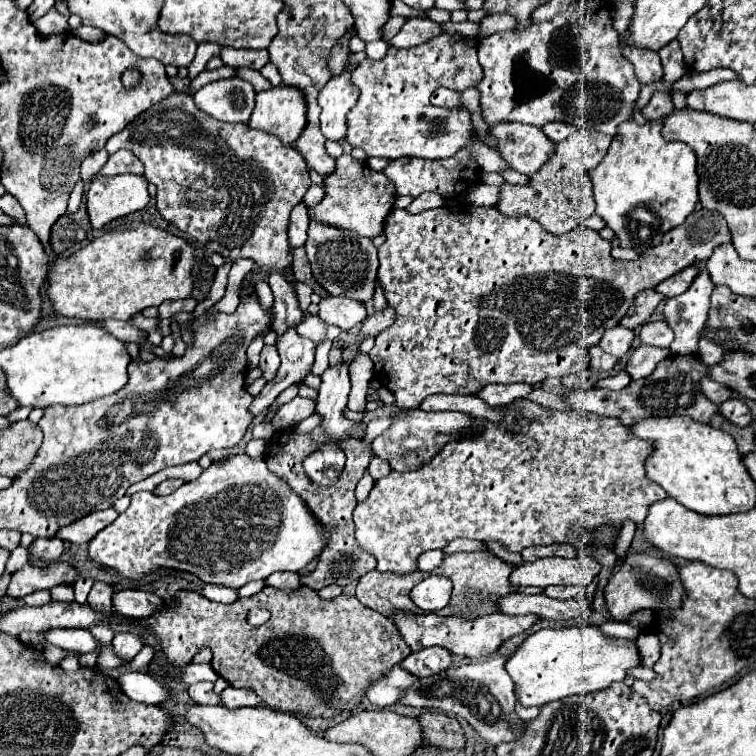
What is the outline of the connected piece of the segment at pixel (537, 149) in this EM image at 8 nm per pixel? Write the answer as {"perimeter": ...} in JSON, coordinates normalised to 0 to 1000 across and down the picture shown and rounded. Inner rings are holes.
{"perimeter":[[[656,163],[648,168],[648,181],[653,181],[661,208],[693,231],[709,229],[733,197],[733,189],[709,165]]]}

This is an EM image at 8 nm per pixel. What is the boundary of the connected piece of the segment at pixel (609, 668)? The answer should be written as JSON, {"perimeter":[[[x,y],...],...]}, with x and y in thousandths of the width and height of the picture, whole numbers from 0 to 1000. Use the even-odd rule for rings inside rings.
{"perimeter":[[[741,829],[701,840],[672,872],[669,888],[680,901],[685,930],[690,935],[717,935],[754,919],[802,911],[810,901],[823,901],[844,880],[847,866],[839,848],[799,843],[788,829]]]}

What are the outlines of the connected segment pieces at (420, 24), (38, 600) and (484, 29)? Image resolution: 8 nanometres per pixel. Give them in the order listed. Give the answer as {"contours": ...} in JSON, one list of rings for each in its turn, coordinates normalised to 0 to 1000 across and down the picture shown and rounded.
{"contours":[[[[537,22],[537,30],[526,41],[526,46],[521,46],[516,52],[516,60],[526,62],[526,65],[548,62],[548,60],[556,60],[556,57],[561,57],[569,49],[577,49],[582,44],[585,44],[582,33],[569,28],[569,25],[561,25],[561,22]]],[[[50,782],[50,784],[42,784],[42,787],[34,787],[29,792],[34,800],[61,800],[66,795],[66,784],[63,782]]],[[[653,19],[643,21],[635,28],[634,45],[628,49],[631,56],[638,52],[663,41],[679,40],[681,25],[672,19]]]]}

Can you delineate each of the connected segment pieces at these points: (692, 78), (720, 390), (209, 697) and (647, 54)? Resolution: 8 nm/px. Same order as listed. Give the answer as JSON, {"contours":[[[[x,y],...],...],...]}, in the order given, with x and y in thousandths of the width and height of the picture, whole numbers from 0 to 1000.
{"contours":[[[[947,90],[944,94],[937,94],[937,97],[922,97],[914,93],[892,110],[892,118],[913,123],[915,118],[931,118],[931,115],[939,115],[944,110],[966,106],[978,106],[978,101],[962,90]]],[[[931,499],[931,501],[926,504],[926,509],[929,509],[929,520],[931,520],[942,533],[947,533],[947,536],[952,536],[955,530],[960,530],[960,528],[968,525],[968,517],[966,517],[963,512],[950,509],[947,504],[939,504],[937,499]]],[[[275,901],[251,906],[249,909],[249,919],[254,922],[257,930],[270,930],[270,933],[286,933],[286,930],[291,930],[291,922],[280,914],[280,903],[275,903]]],[[[823,57],[820,70],[839,86],[839,94],[841,94],[841,102],[847,110],[870,107],[876,102],[876,86],[873,86],[873,75],[868,67],[844,65],[831,57]]]]}

